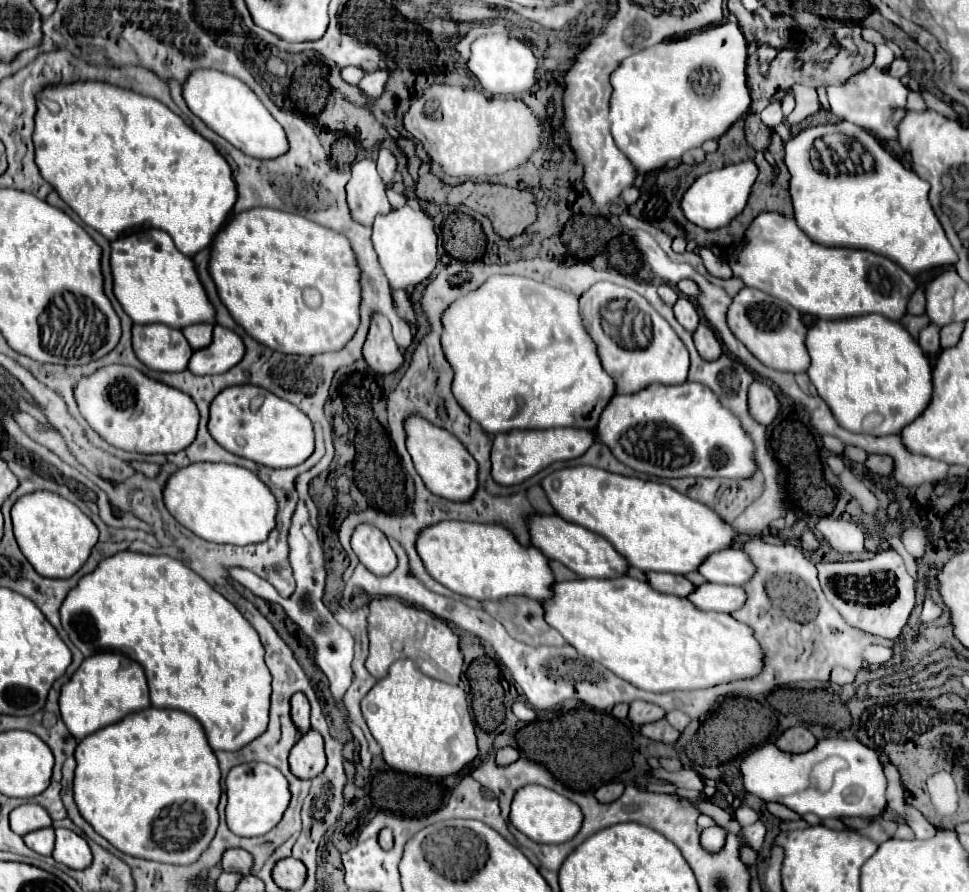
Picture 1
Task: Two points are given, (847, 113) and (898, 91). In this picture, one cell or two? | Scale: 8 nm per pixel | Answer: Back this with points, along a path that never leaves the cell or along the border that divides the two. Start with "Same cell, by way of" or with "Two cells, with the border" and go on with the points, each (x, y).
Same cell, by way of (872, 99)

